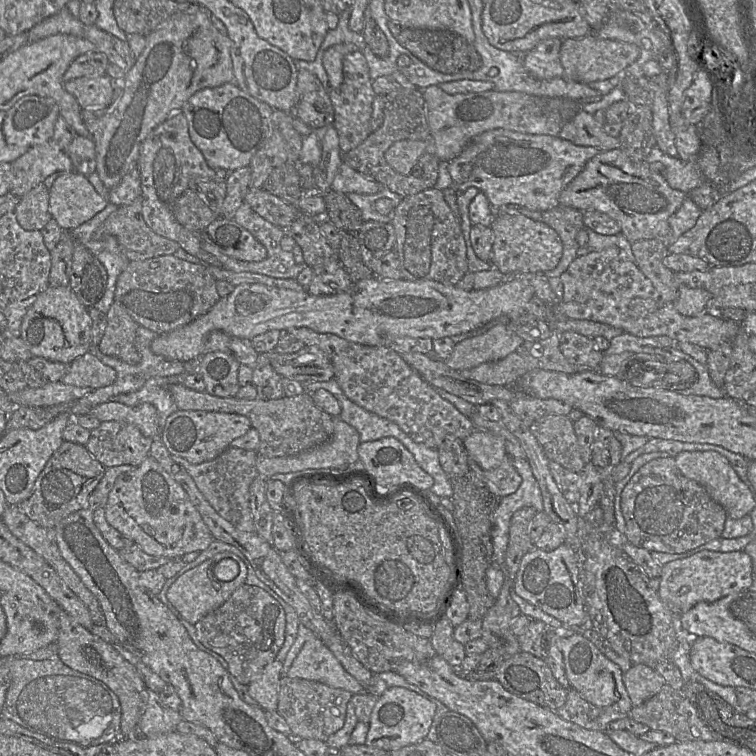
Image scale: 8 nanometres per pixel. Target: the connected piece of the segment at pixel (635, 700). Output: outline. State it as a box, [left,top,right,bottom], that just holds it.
[623,664,666,707]

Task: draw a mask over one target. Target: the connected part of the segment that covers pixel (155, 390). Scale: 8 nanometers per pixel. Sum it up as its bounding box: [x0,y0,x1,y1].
[114,375,183,439]

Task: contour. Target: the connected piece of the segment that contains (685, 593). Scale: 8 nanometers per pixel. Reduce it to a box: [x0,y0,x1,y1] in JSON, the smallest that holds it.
[658,550,753,612]

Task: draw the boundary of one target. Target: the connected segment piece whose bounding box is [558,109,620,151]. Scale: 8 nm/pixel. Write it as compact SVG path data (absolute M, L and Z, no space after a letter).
M580 109L572 120L565 123L558 137L578 146L591 146L600 151L609 151L620 147L618 137L612 137L603 130L592 114Z

